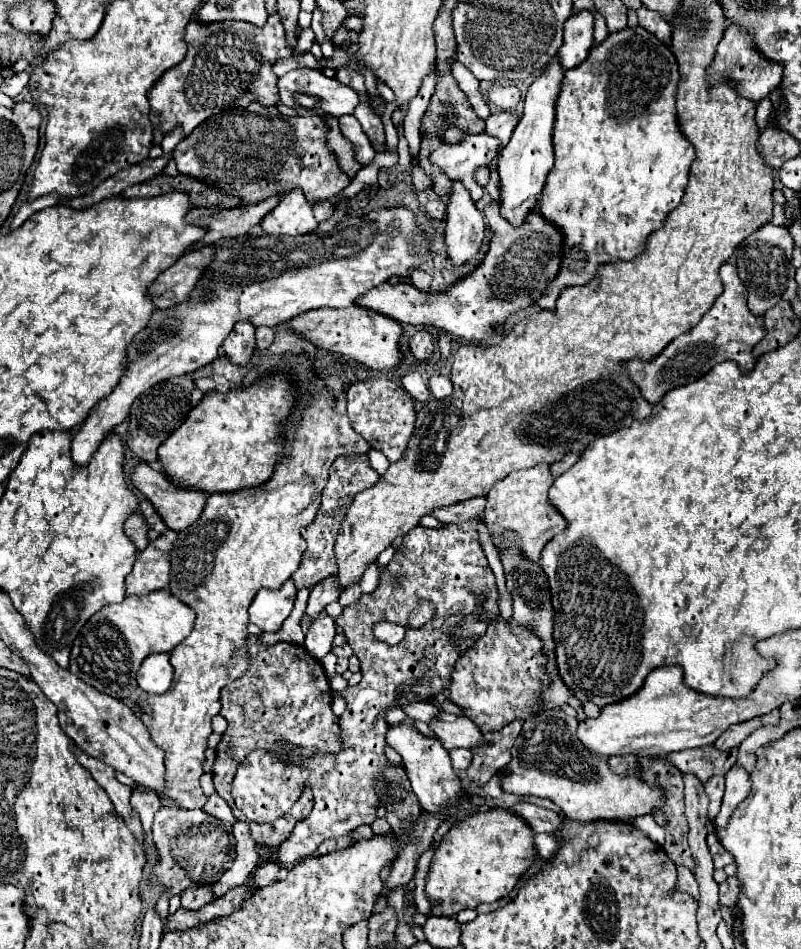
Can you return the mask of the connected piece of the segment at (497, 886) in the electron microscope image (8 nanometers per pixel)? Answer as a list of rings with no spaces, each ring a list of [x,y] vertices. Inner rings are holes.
[[[486,809],[458,821],[440,841],[426,875],[426,897],[434,915],[454,917],[462,909],[476,909],[480,903],[494,903],[506,897],[520,875],[536,857],[532,829],[514,813]]]

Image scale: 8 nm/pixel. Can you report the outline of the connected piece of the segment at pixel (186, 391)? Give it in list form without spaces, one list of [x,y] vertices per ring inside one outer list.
[[[188,375],[162,381],[154,387],[150,387],[148,391],[144,391],[130,409],[130,423],[128,423],[128,431],[126,431],[126,445],[130,447],[130,451],[138,459],[142,459],[146,463],[154,463],[158,459],[156,451],[162,445],[162,441],[168,435],[172,435],[172,431],[176,427],[180,427],[180,423],[188,417],[190,409],[194,405],[198,405],[198,401],[202,397],[204,397],[204,393],[194,385],[194,381]]]

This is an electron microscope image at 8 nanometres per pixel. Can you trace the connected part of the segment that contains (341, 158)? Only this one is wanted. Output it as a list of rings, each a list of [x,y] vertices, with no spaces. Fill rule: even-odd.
[[[322,115],[324,123],[328,123],[328,149],[336,155],[336,161],[340,163],[342,171],[354,179],[356,173],[362,169],[362,165],[356,161],[354,145],[342,135],[338,119],[334,115]]]

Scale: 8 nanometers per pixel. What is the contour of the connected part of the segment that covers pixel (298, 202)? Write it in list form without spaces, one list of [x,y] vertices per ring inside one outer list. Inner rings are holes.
[[[292,189],[262,219],[260,227],[268,235],[306,235],[318,229],[318,221],[314,219],[304,193],[300,189]]]

